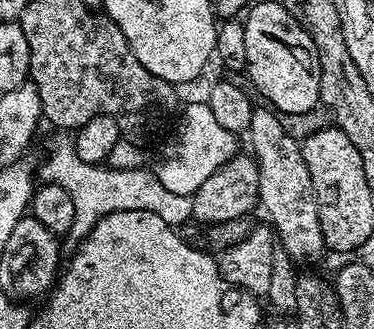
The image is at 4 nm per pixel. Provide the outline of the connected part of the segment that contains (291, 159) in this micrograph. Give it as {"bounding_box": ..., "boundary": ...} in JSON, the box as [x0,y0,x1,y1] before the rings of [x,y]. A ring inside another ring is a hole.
{"bounding_box":[247,109,326,264],"boundary":[[[254,109],[247,131],[248,149],[257,162],[259,172],[259,206],[269,213],[268,221],[275,231],[276,241],[285,249],[289,259],[297,264],[313,262],[320,254],[324,255],[326,249],[311,172],[307,172],[307,160],[303,160],[301,142],[287,135],[275,110],[264,109]]]}

